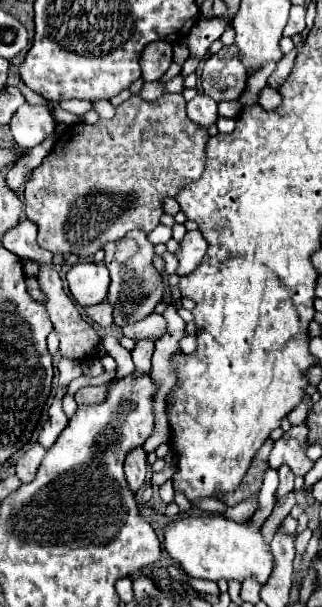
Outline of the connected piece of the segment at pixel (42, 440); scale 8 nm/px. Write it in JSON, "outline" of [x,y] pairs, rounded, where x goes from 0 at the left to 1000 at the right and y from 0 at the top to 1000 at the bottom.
{"outline":[[[186,638],[180,641],[180,647],[174,647],[174,657],[168,657],[168,664],[155,667],[155,674],[149,674],[149,694],[137,697],[137,703],[130,703],[130,710],[124,710],[124,717],[118,717],[118,730],[130,733],[130,736],[155,736],[155,733],[168,733],[168,727],[180,723],[180,717],[199,710],[199,703],[211,700],[211,687],[199,684],[199,677],[193,677],[193,651],[199,651],[199,638]]]}

